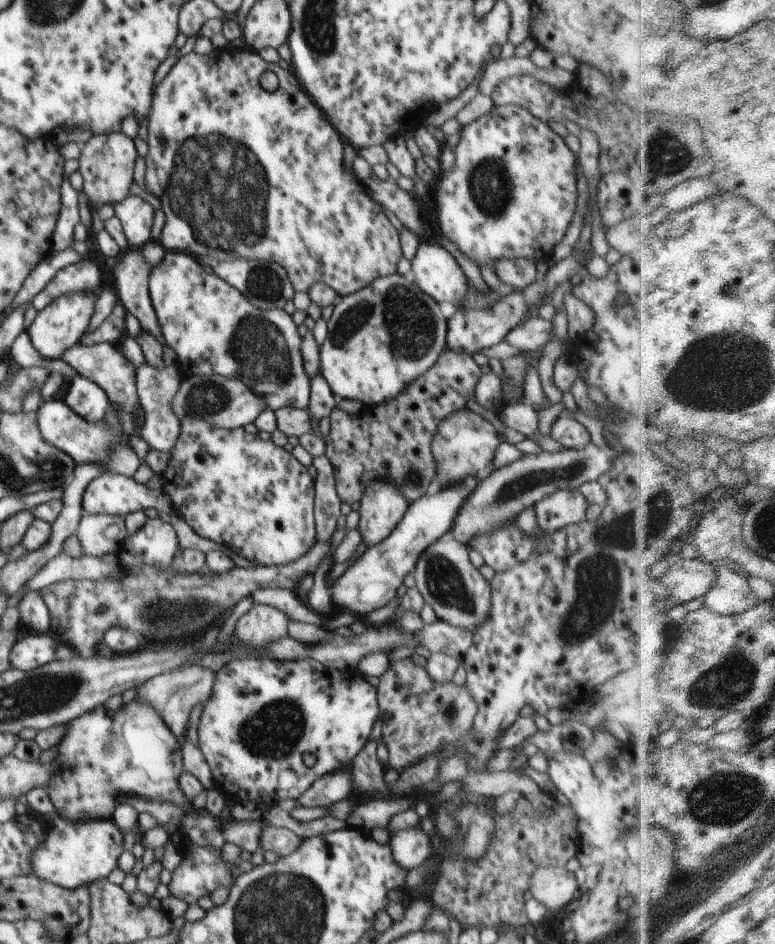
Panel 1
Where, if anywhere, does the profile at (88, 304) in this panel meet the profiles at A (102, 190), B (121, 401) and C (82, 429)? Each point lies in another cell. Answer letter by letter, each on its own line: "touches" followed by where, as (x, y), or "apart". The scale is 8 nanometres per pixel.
A: apart
B: touches (67, 349)
C: apart

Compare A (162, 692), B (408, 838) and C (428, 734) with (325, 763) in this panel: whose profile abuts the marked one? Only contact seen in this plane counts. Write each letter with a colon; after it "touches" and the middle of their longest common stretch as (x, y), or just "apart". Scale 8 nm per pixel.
A: touches (212, 689)
B: apart
C: touches (377, 703)

